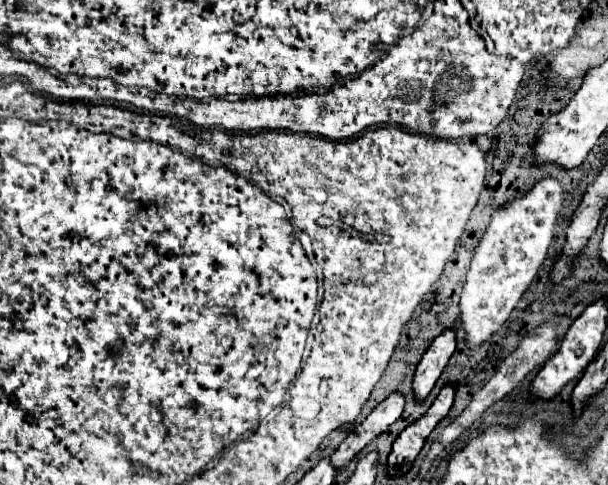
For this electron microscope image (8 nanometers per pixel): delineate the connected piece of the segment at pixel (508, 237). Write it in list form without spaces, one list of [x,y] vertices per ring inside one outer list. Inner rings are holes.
[[[544,178],[526,196],[498,208],[492,216],[492,222],[474,252],[460,298],[460,324],[466,332],[464,342],[470,350],[486,344],[502,328],[526,288],[536,278],[552,242],[554,224],[562,202],[564,192],[560,182]]]

